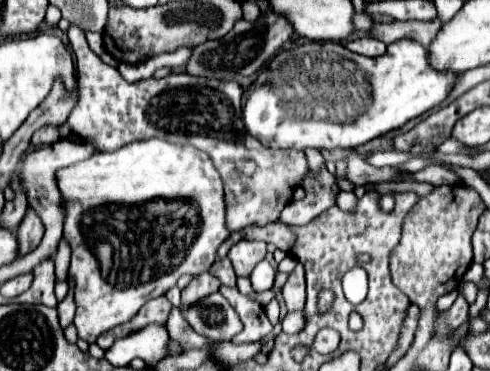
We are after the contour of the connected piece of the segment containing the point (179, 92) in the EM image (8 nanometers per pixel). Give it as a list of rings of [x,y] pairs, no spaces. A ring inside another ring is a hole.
[[[70,26],[66,34],[76,54],[80,86],[80,100],[68,118],[74,134],[92,142],[100,152],[112,152],[146,138],[192,144],[210,154],[222,176],[226,222],[232,232],[278,220],[284,206],[292,200],[294,188],[308,172],[308,162],[302,150],[274,150],[244,132],[244,122],[240,120],[242,88],[238,82],[170,74],[160,80],[148,78],[128,84],[116,68],[104,64],[88,48],[86,34],[78,26]]]

